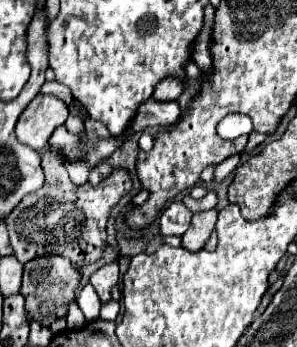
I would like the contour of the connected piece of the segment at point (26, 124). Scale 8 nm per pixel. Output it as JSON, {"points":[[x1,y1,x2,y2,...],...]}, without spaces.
{"points":[[38,94,24,114,20,114,20,120,16,124,16,138,20,144,34,148,34,150,44,150,48,146,48,140,52,132,64,124,68,118,68,108,62,100,56,96,46,96]]}

